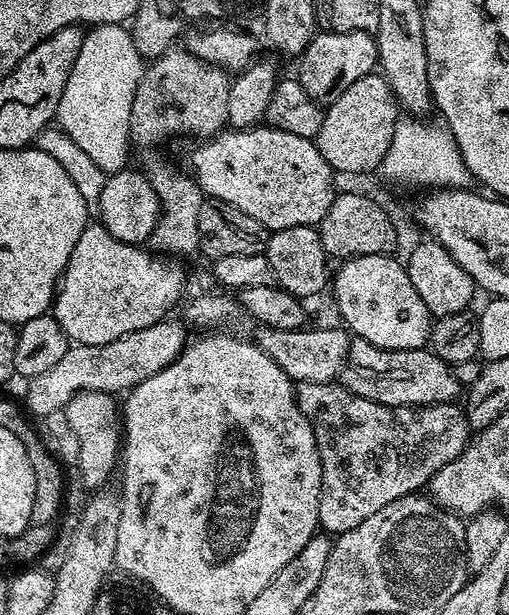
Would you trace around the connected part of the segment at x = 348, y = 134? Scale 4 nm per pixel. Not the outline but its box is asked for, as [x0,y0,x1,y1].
[314,74,400,173]

